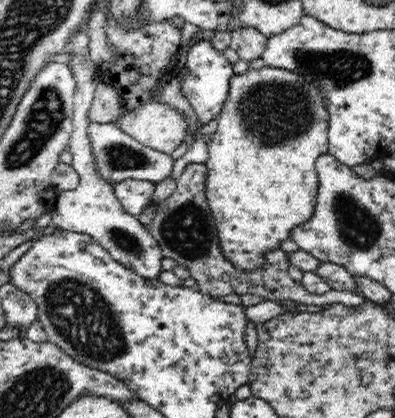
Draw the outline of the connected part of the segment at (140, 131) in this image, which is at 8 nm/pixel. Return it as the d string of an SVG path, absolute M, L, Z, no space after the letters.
M150 101L124 113L116 123L138 143L172 153L185 140L186 122L168 103Z

